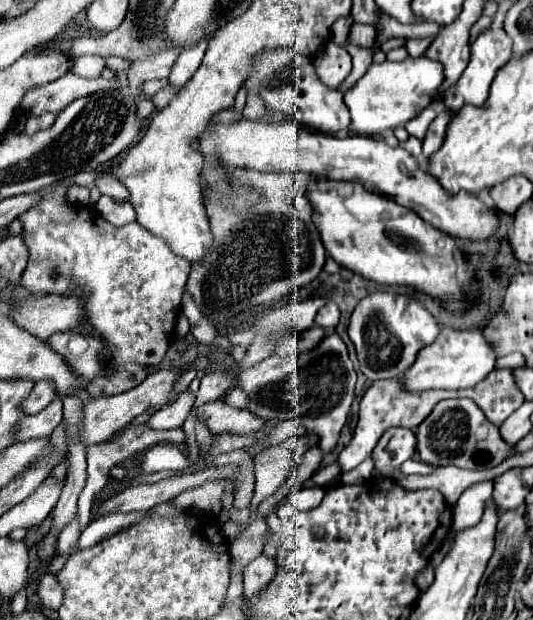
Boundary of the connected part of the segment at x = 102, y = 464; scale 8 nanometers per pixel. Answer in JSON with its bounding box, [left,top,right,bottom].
[78,425,184,529]

